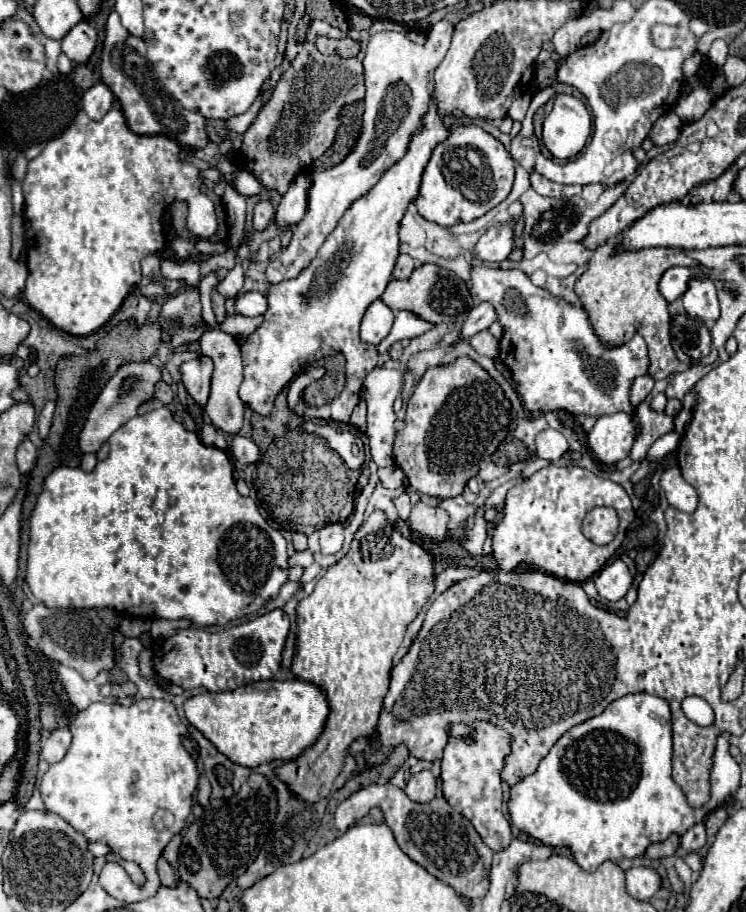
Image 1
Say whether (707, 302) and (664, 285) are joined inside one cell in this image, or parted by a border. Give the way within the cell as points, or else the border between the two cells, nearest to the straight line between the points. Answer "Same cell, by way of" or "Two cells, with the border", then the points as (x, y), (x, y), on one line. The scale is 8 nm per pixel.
Two cells, with the border (680, 302), (680, 299), (685, 295), (685, 292), (688, 292), (689, 284), (692, 283), (693, 280), (710, 277)

